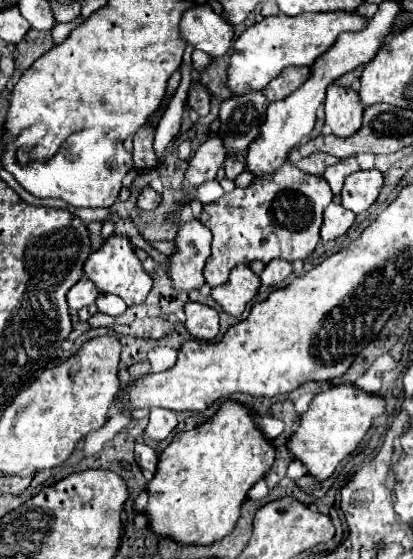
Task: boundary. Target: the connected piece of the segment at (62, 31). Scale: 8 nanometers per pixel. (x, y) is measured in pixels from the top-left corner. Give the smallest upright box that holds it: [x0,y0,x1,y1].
[52,17,84,45]

